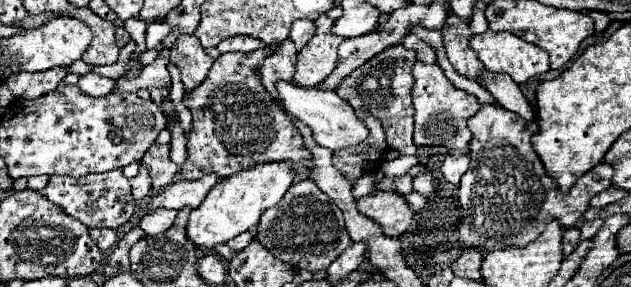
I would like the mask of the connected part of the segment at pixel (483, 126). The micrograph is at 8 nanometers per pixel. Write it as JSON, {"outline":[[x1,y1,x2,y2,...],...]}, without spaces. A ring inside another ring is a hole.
{"outline":[[481,105,481,109,469,117,467,125,473,139,469,143,471,167,459,183,459,203,463,207,459,241,463,247,479,247,483,251,509,245,523,247,535,241,553,219,559,219,563,227,573,227,589,209,591,197,611,187,613,167,609,163,599,163,577,179,569,193,563,193,557,181,545,171,531,145,537,123,525,121,499,105]]}

